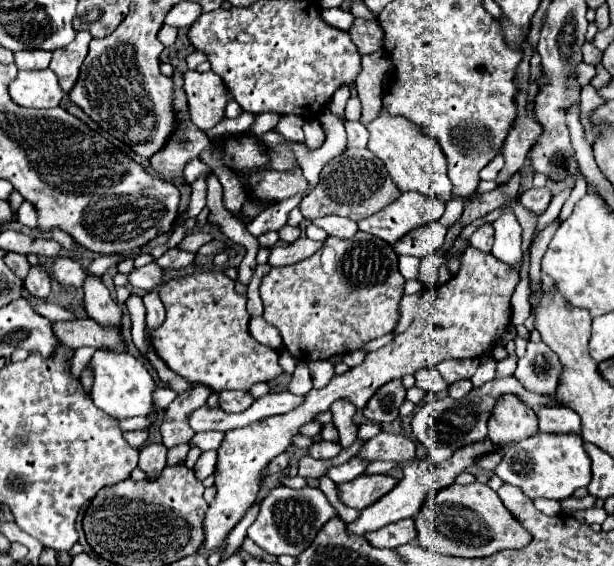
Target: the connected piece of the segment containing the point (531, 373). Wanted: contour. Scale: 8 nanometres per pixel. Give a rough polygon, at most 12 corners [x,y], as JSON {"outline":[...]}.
{"outline":[[527,344],[515,378],[555,394],[561,362],[547,344]]}

